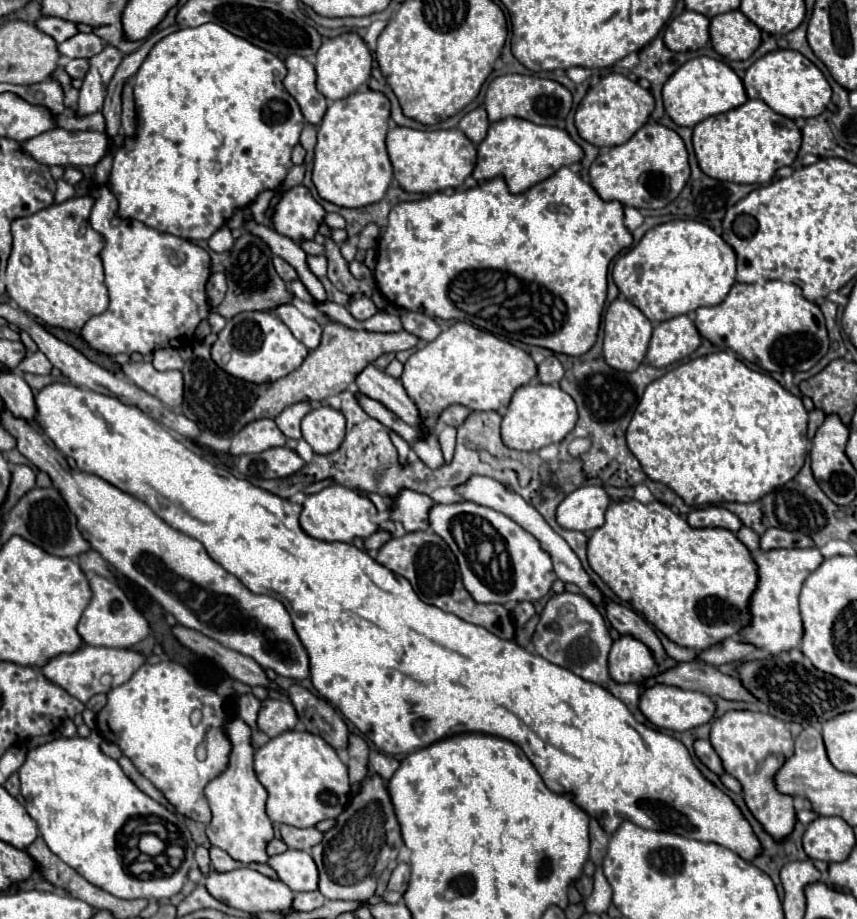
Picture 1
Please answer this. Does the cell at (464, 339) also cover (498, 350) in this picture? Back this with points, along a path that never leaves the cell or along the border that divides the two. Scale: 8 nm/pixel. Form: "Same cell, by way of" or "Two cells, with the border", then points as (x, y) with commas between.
Same cell, by way of (476, 358)

